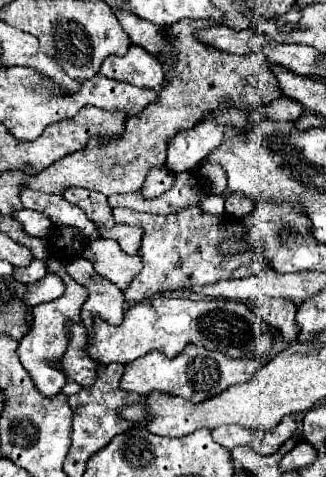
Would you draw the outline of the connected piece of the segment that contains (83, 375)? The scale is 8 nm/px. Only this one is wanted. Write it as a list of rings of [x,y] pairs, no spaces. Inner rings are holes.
[[[68,322],[68,330],[70,330],[70,344],[62,358],[62,368],[66,376],[70,376],[80,386],[92,386],[96,380],[98,364],[84,354],[84,348],[86,348],[84,326],[76,322]]]

